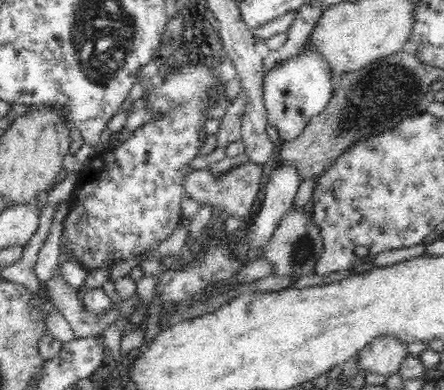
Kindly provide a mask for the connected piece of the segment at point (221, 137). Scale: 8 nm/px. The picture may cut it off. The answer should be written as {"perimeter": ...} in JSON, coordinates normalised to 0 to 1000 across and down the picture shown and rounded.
{"perimeter":[[[543,233],[516,269],[505,297],[493,305],[493,328],[486,349],[484,377],[514,377],[518,367],[543,356],[545,303],[554,285],[554,251]]]}

